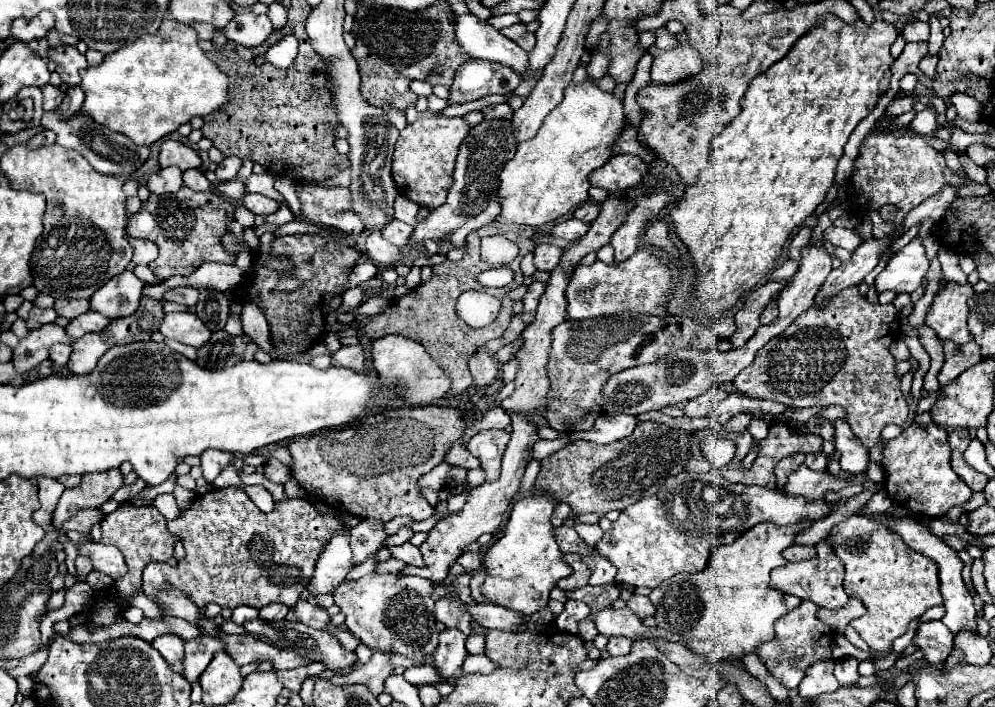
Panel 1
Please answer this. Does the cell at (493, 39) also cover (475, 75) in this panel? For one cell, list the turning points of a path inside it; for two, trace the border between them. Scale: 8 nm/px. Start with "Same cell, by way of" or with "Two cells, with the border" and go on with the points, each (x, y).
Two cells, with the border (471, 58), (483, 59), (493, 61), (496, 63), (501, 63), (502, 65), (507, 65), (509, 68), (512, 68), (518, 75), (521, 75), (522, 77)

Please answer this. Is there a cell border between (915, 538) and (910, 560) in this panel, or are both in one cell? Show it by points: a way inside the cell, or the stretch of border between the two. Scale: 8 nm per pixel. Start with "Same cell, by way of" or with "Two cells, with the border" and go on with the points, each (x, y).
Two cells, with the border (870, 518), (885, 525), (890, 531), (899, 535), (910, 549), (930, 557), (930, 559), (933, 559), (938, 564), (940, 591), (944, 600), (943, 605)

